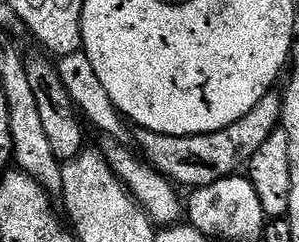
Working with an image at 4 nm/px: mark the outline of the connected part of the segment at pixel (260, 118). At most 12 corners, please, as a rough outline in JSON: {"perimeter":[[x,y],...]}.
{"perimeter":[[270,91],[223,131],[137,129],[144,158],[195,190],[248,166],[279,128]]}

